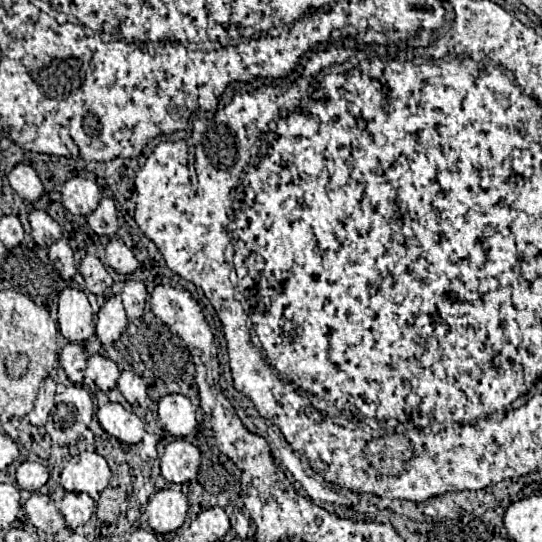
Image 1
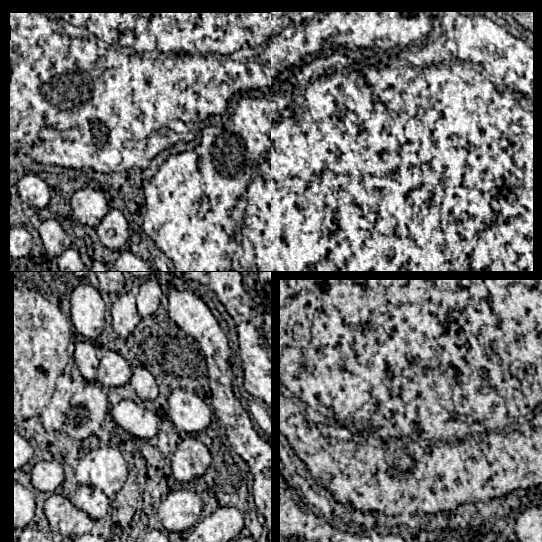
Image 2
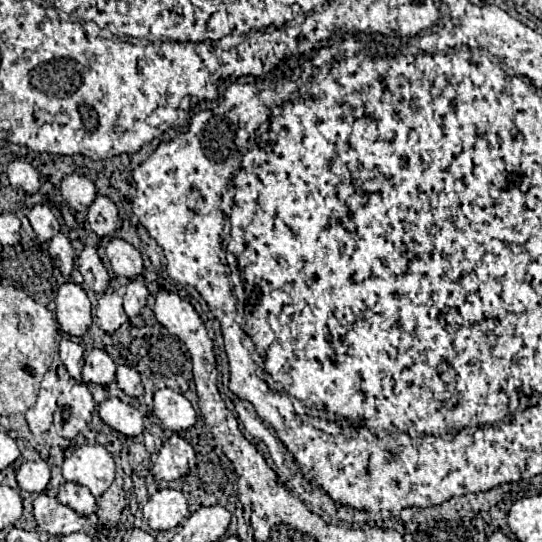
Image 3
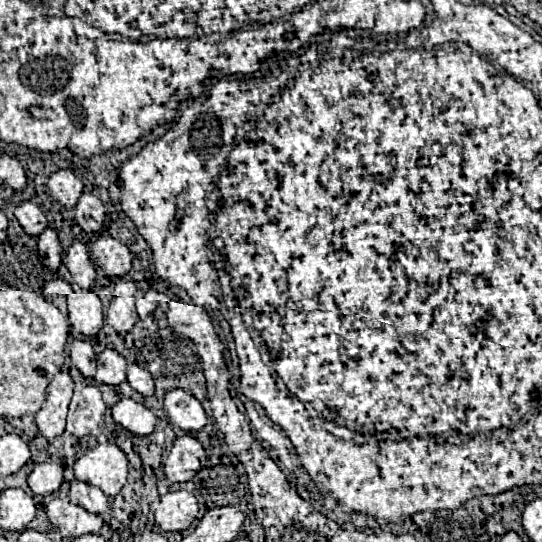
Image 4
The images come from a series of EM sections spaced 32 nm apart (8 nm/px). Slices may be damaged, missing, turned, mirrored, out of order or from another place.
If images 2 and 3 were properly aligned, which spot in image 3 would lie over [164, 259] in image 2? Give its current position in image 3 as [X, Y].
[154, 246]

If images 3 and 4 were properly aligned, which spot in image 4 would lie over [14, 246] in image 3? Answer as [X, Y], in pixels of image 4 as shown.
[2, 244]

